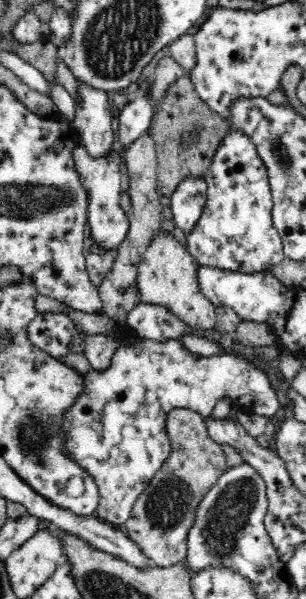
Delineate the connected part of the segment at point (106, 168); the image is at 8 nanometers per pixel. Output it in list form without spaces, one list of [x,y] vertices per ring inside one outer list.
[[[83,144],[70,149],[70,156],[74,161],[74,168],[78,174],[78,182],[86,194],[87,220],[93,233],[93,239],[106,250],[118,250],[120,244],[126,239],[130,220],[120,205],[120,174],[115,161],[103,163],[90,157]]]

